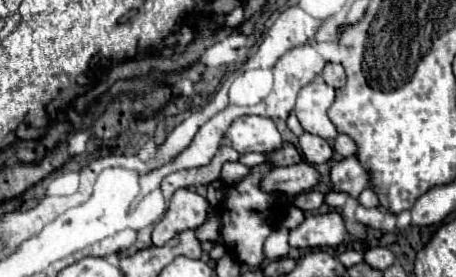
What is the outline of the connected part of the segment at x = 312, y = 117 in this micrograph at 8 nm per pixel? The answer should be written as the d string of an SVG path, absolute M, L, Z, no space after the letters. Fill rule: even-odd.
M321 77L305 85L297 95L295 115L303 127L303 131L311 135L319 135L323 139L335 139L337 129L327 117L327 109L335 99L335 89L329 87Z

